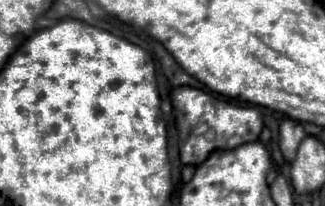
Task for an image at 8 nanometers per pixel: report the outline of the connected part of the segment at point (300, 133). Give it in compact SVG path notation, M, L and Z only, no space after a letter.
M284 119L280 125L280 151L288 163L294 161L300 141L306 137L302 125L294 119Z

